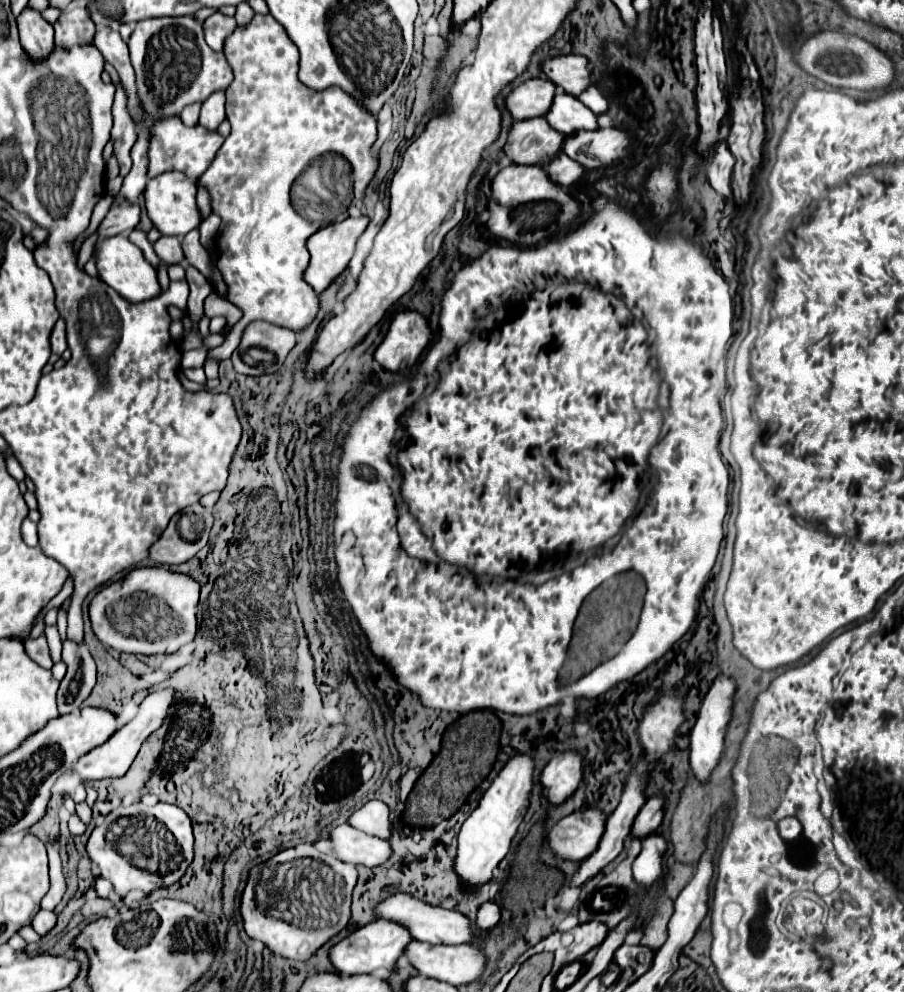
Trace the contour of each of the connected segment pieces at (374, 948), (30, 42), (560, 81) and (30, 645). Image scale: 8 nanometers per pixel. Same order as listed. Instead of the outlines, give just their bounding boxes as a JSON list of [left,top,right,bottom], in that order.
[[330,921,410,975],[18,7,54,61],[542,55,592,97],[24,635,52,669]]

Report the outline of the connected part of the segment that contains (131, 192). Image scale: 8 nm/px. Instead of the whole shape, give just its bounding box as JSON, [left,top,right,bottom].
[116,15,232,205]

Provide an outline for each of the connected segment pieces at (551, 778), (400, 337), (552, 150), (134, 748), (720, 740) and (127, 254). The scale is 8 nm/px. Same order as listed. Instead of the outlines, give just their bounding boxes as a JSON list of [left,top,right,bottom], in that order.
[[542,751,584,805],[374,309,432,373],[504,117,562,165],[74,689,178,781],[690,675,736,783],[96,235,162,303]]

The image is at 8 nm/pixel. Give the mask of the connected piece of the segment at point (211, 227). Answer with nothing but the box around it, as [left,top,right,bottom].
[198,213,220,257]

